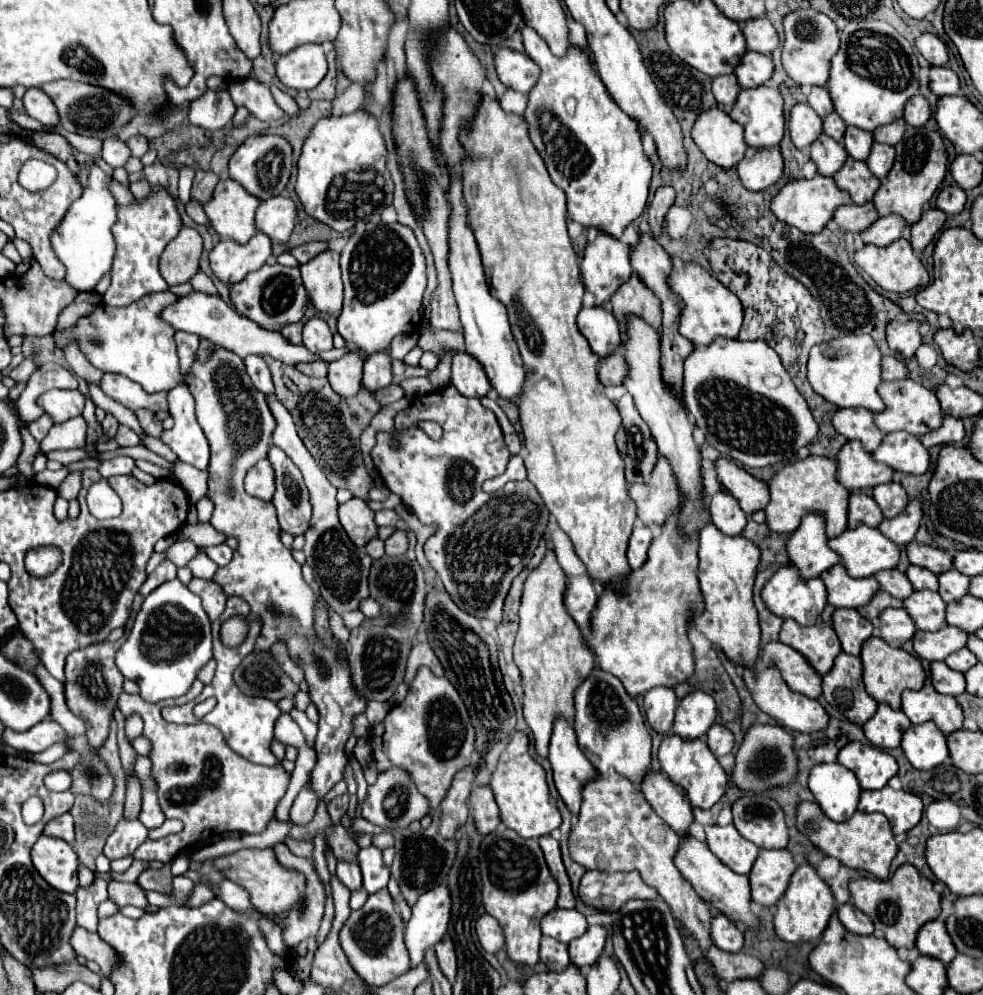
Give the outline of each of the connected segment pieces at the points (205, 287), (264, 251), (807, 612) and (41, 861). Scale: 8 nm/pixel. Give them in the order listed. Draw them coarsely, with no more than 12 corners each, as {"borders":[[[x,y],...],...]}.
{"borders":[[[202,271],[190,279],[194,291],[216,293],[212,279]],[[256,233],[248,243],[222,239],[210,267],[232,285],[258,271],[272,241]],[[780,567],[760,591],[782,619],[814,625],[824,611],[822,579]],[[40,835],[32,863],[54,889],[76,893],[78,855]]]}

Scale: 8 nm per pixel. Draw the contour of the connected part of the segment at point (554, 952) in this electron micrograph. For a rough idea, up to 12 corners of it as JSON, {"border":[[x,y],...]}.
{"border":[[542,937],[540,961],[550,971],[570,965],[568,947],[552,937]]}

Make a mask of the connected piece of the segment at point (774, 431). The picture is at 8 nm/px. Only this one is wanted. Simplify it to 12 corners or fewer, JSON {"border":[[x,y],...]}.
{"border":[[764,341],[684,361],[706,441],[746,467],[794,461],[818,433]]}

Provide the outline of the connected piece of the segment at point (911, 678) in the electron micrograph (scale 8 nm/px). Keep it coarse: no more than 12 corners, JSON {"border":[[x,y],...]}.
{"border":[[880,637],[862,643],[862,679],[878,703],[900,709],[924,685],[920,661]]}

